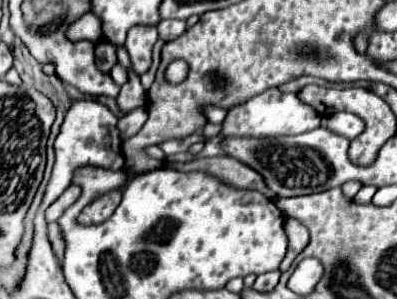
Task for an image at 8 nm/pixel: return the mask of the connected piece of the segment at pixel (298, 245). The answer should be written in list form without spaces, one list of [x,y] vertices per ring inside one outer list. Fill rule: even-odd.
[[[285,219],[285,231],[289,240],[289,245],[285,258],[281,262],[281,271],[287,271],[289,265],[293,263],[297,255],[309,245],[309,231],[297,219]]]

